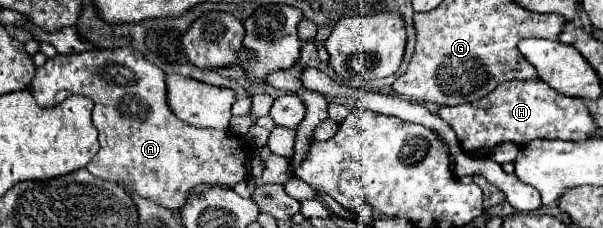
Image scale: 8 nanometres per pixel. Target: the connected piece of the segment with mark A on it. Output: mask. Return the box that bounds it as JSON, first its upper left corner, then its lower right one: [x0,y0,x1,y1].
[29,47,253,209]

